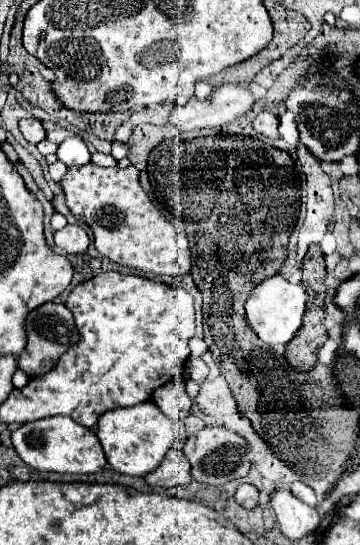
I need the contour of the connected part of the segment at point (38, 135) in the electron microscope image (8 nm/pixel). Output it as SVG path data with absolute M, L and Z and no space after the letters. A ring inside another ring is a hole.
M25 118L19 122L19 128L21 128L21 134L27 142L31 144L39 144L41 140L45 140L45 128L39 120L35 118Z

